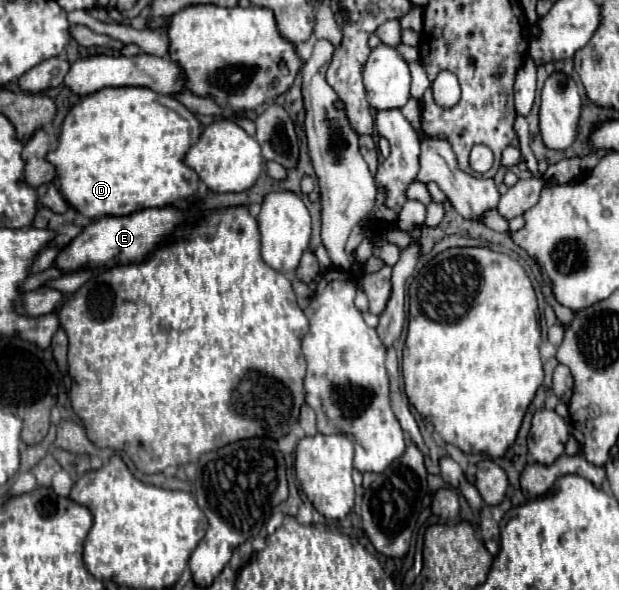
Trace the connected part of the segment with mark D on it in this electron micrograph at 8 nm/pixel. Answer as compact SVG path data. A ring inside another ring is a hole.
M107 87L87 95L63 121L59 147L49 153L49 163L57 167L61 193L81 215L99 219L103 215L129 215L139 209L165 207L193 197L199 187L197 173L185 165L185 153L199 139L201 123L175 97L157 95L147 87Z

